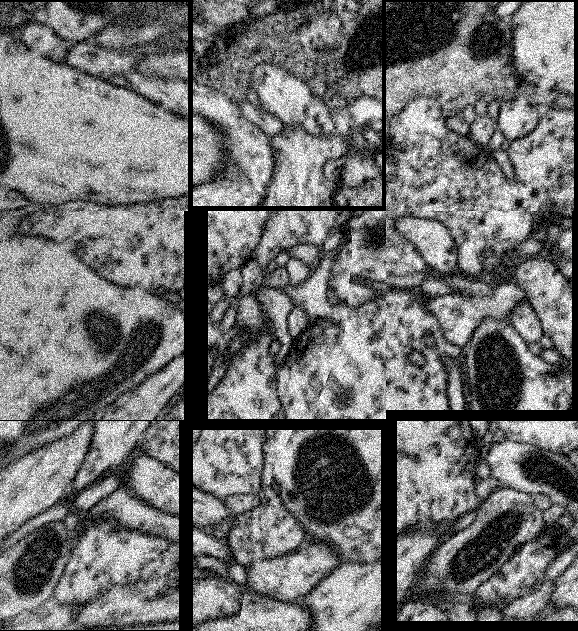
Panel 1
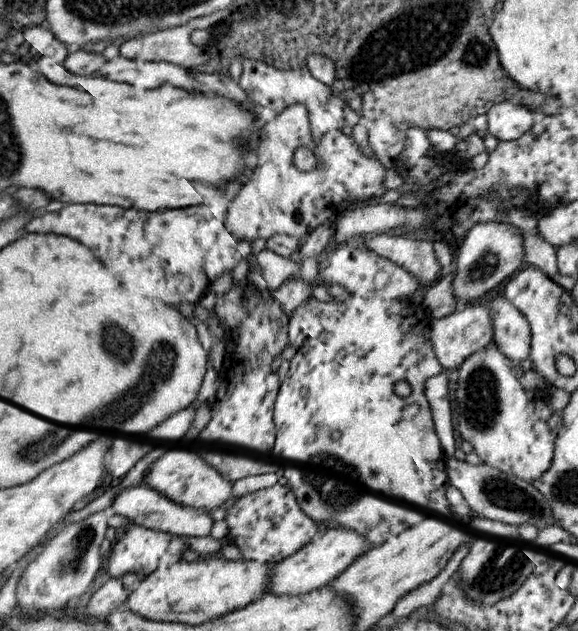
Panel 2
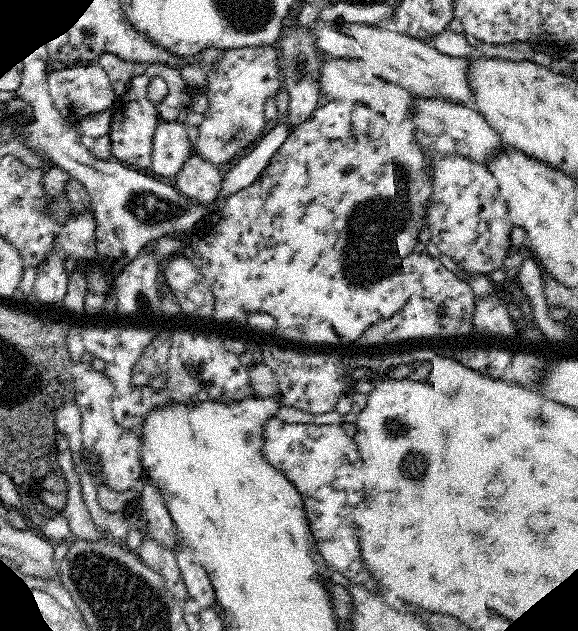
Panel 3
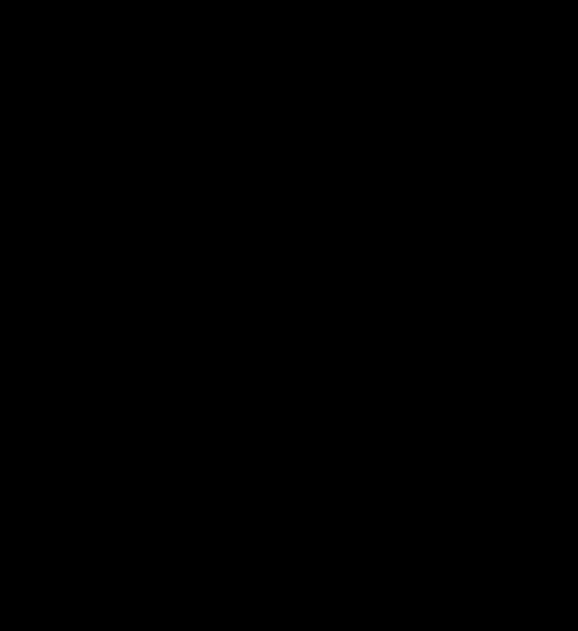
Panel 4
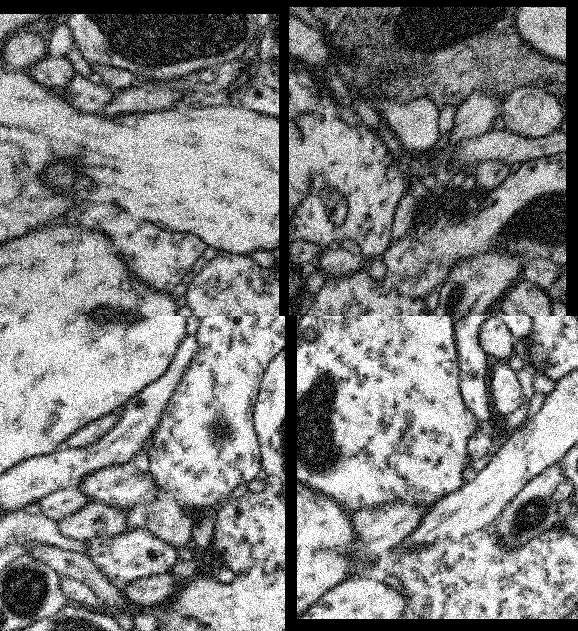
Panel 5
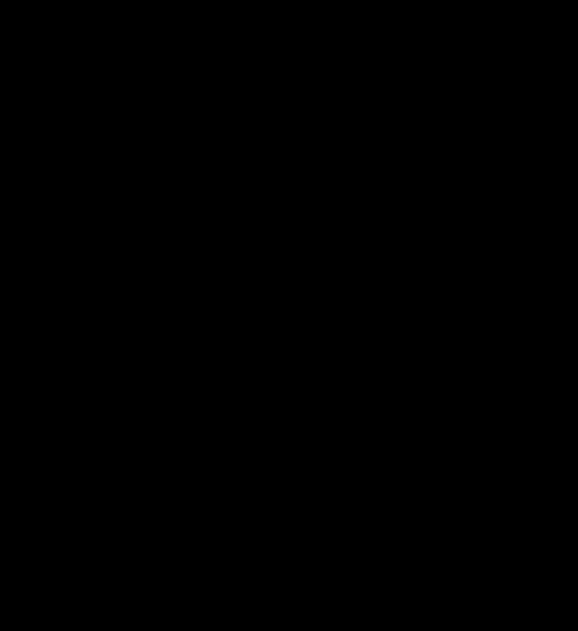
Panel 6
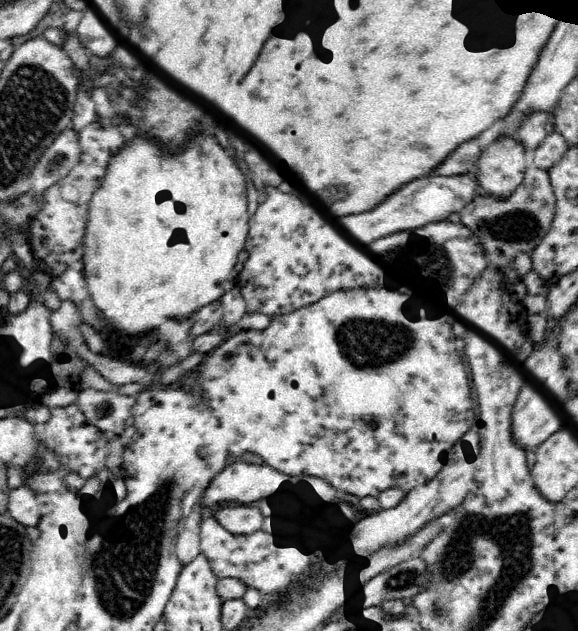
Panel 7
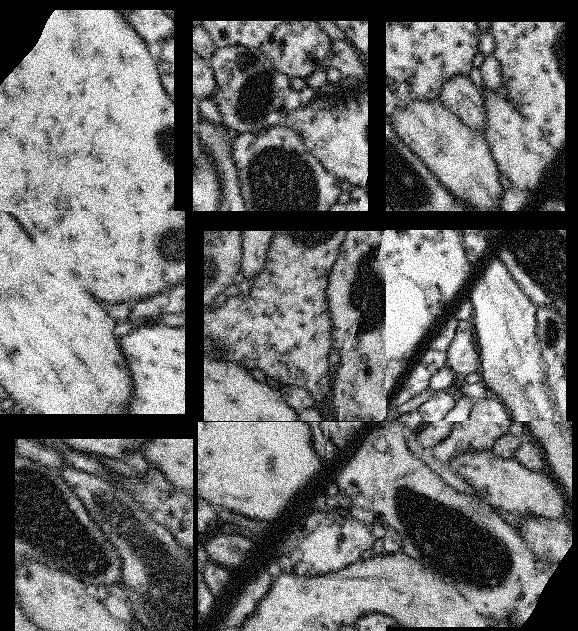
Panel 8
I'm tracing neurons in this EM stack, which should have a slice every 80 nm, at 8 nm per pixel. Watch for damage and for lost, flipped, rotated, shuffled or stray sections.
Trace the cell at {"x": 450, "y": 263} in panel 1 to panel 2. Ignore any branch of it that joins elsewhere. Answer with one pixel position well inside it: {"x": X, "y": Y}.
{"x": 417, "y": 257}

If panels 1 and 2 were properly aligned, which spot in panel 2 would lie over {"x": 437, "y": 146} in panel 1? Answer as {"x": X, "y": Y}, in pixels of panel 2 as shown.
{"x": 431, "y": 155}

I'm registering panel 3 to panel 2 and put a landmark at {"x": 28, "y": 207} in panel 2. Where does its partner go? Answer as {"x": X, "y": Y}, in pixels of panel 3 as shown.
{"x": 364, "y": 608}

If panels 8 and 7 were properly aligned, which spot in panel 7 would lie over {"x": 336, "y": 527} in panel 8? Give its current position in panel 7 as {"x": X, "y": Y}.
{"x": 102, "y": 450}

